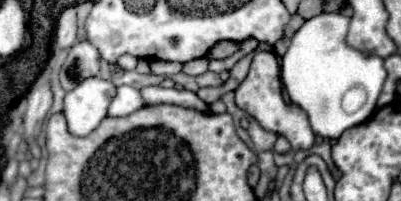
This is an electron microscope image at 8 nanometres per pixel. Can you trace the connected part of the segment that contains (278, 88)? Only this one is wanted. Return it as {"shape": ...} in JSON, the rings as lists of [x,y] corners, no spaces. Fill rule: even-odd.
{"shape":[[[257,52],[255,54],[247,78],[235,90],[235,102],[241,110],[249,112],[265,130],[283,134],[295,152],[309,150],[315,144],[315,134],[307,122],[307,114],[299,106],[293,106],[293,104],[287,106],[283,100],[280,65],[274,52]]]}

